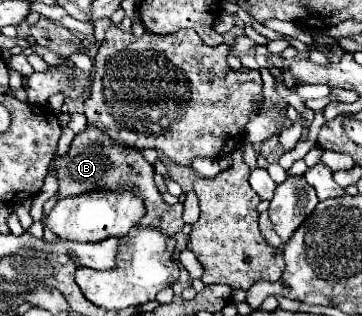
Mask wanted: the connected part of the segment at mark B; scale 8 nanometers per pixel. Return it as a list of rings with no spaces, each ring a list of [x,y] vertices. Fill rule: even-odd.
[[[87,123],[87,127],[79,135],[75,135],[69,151],[65,155],[57,155],[51,167],[55,169],[55,175],[59,181],[59,189],[55,193],[57,199],[75,197],[91,191],[133,191],[133,195],[143,199],[147,209],[147,213],[137,223],[139,227],[159,229],[165,235],[175,235],[183,227],[183,219],[181,219],[183,203],[167,205],[163,201],[153,181],[153,175],[155,175],[153,165],[149,165],[149,161],[139,153],[139,149],[113,143],[113,139],[105,131],[97,129],[95,125]]]

